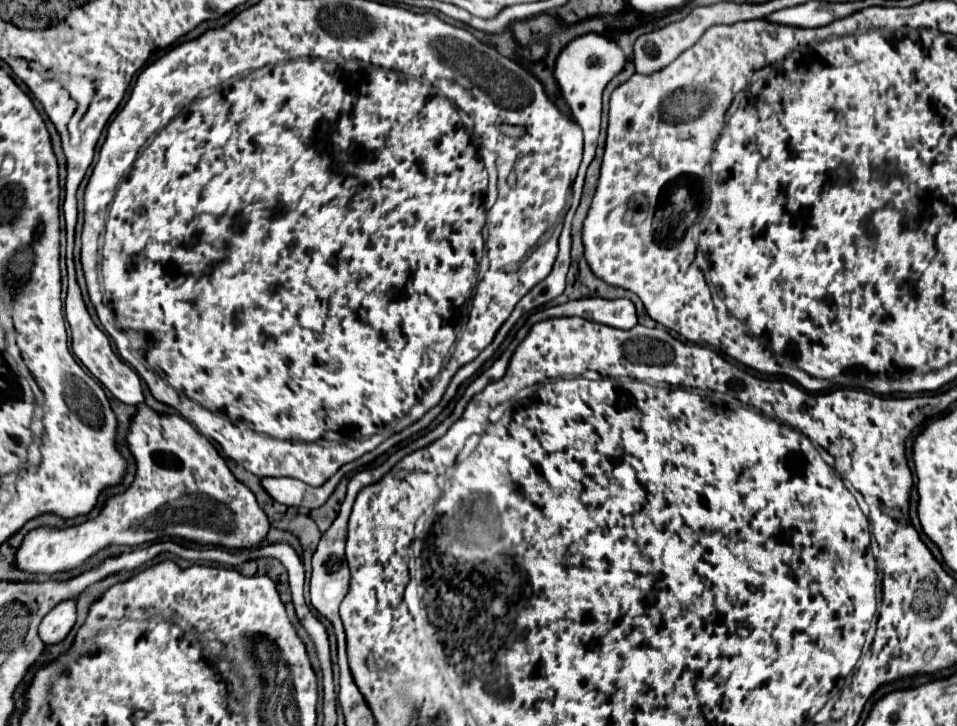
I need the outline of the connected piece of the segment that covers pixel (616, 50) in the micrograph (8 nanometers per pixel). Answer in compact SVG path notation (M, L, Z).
M587 33L577 39L573 39L557 57L555 65L555 79L561 89L563 99L567 101L575 121L581 125L583 135L585 135L585 151L583 151L583 163L581 163L581 175L589 167L595 149L597 149L597 137L599 137L599 121L601 121L601 93L605 85L625 67L625 55L623 49L619 47L617 39L597 35L597 33Z

